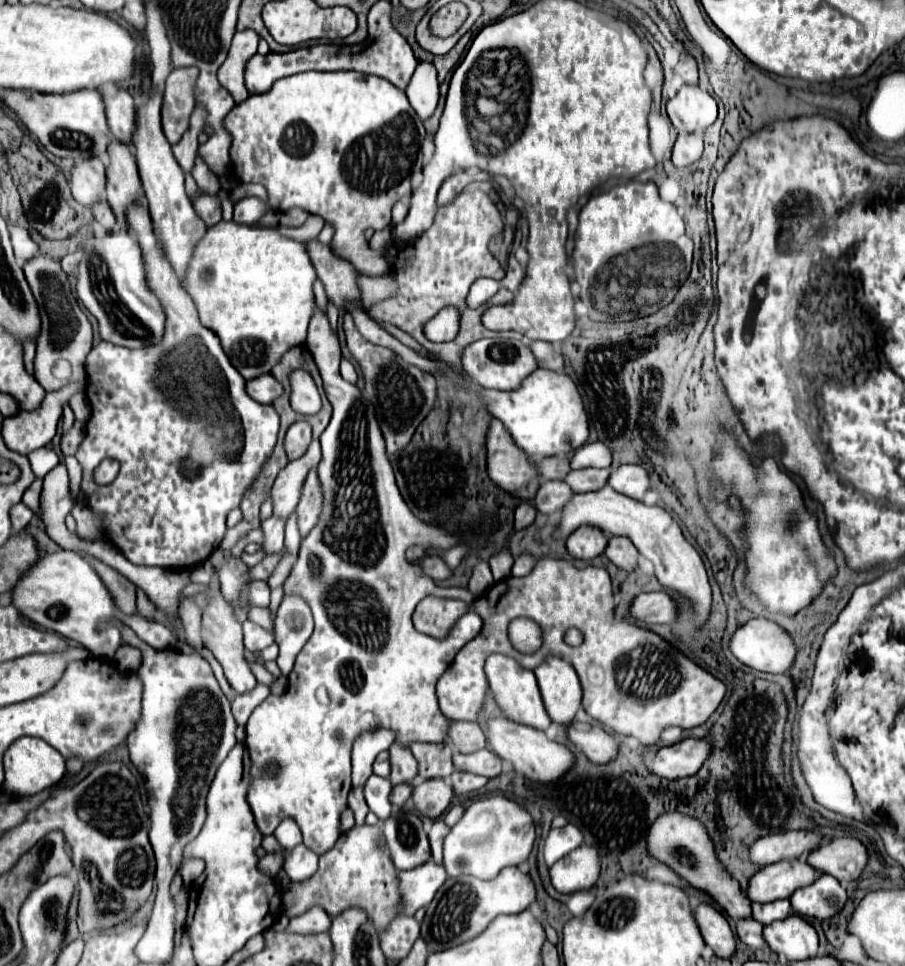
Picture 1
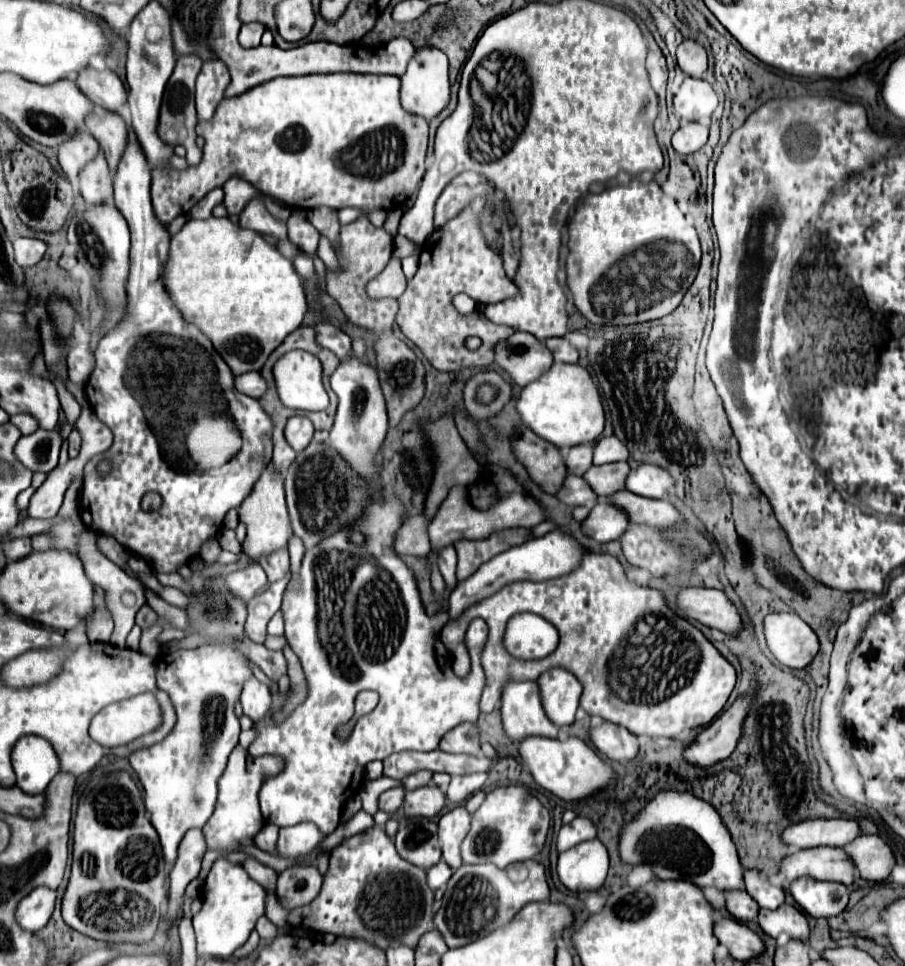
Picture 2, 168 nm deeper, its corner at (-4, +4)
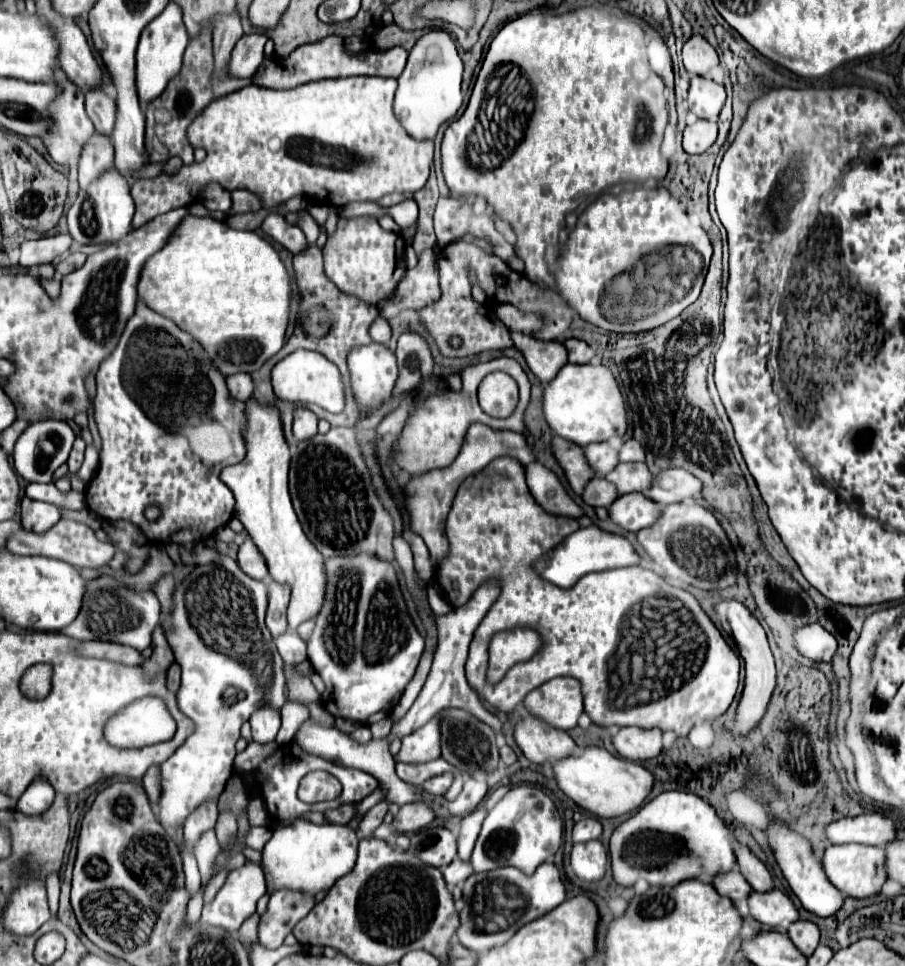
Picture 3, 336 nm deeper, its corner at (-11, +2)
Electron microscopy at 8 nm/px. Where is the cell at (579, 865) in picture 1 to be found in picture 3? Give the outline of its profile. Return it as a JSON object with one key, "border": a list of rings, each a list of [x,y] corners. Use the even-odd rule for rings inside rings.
{"border":[[[588,841],[578,843],[572,847],[570,853],[570,865],[578,879],[586,883],[596,883],[606,875],[608,855],[600,841]]]}

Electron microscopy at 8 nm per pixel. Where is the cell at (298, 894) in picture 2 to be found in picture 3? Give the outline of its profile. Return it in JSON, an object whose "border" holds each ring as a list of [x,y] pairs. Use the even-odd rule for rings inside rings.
{"border":[[[278,889],[272,893],[268,911],[260,917],[258,937],[260,945],[266,949],[278,949],[292,927],[306,917],[316,905],[312,893],[302,893],[294,889]]]}

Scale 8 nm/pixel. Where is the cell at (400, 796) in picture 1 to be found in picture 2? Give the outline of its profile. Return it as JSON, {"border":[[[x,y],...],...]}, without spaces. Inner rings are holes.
{"border":[[[401,787],[389,789],[389,791],[379,795],[379,809],[393,815],[403,805],[403,797],[405,797],[405,791]]]}

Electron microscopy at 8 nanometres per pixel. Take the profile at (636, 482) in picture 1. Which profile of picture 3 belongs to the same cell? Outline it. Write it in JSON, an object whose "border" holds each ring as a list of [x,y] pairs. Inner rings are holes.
{"border":[[[664,469],[654,475],[652,485],[644,495],[660,505],[670,505],[694,497],[696,493],[700,493],[700,489],[702,483],[692,473],[684,469]]]}

